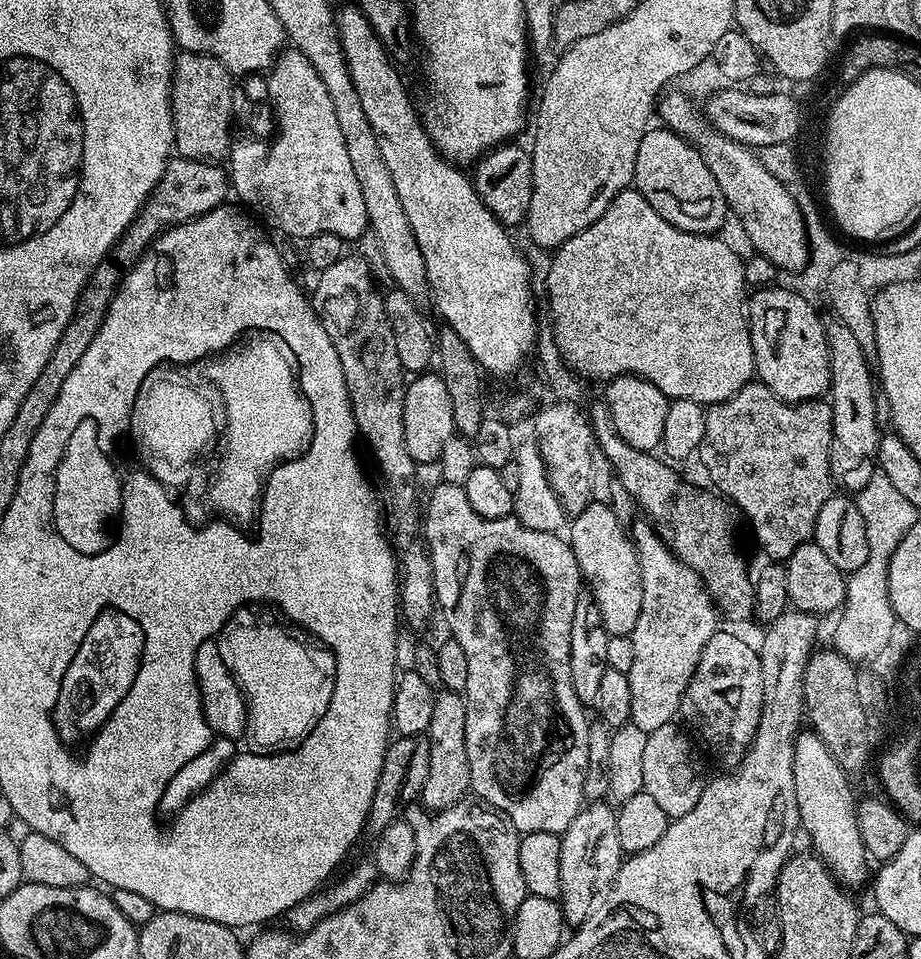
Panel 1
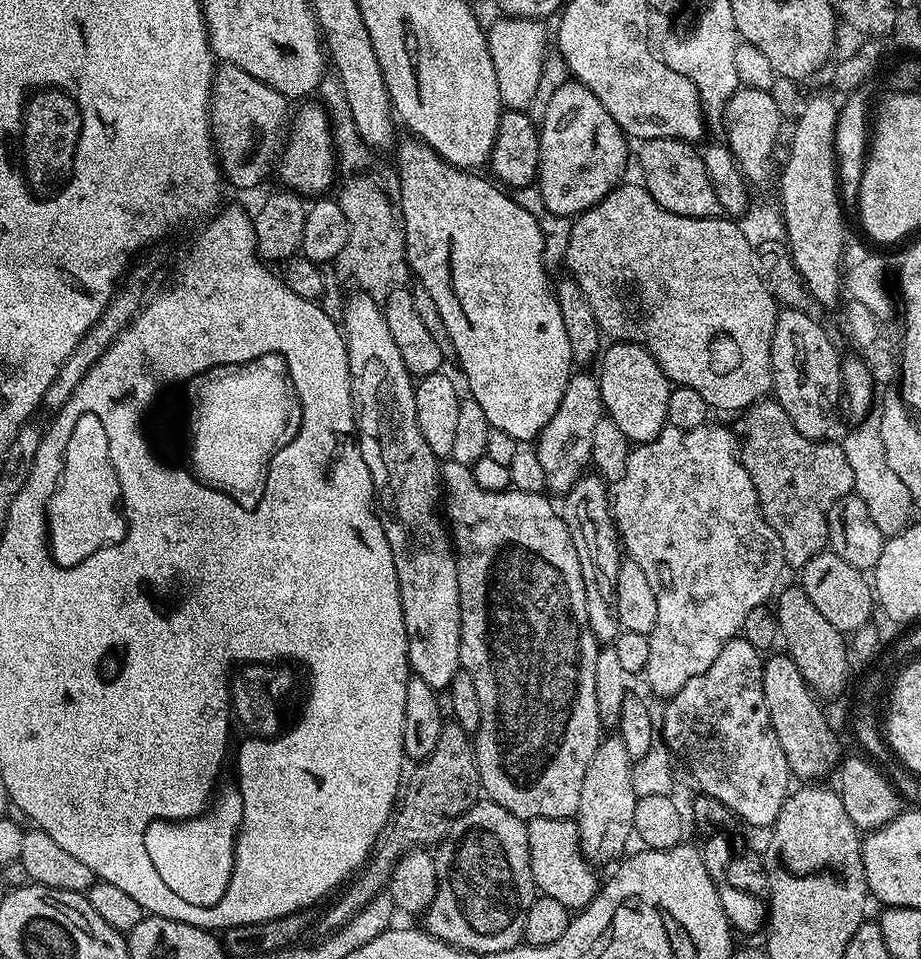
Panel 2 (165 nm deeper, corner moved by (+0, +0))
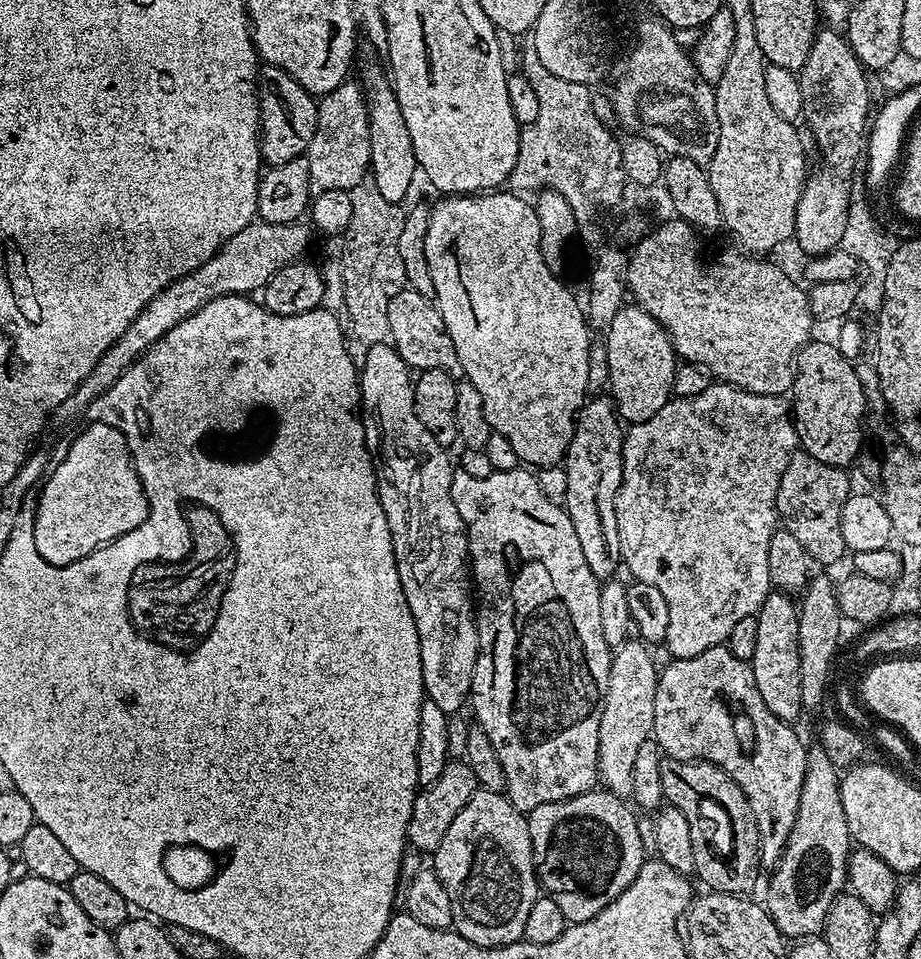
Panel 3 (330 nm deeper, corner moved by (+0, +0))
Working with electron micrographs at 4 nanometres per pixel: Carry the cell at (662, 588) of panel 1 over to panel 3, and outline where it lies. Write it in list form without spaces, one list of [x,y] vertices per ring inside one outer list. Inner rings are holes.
[[[719,382],[709,383],[702,394],[693,400],[673,398],[654,414],[654,418],[646,418],[646,422],[631,425],[624,433],[624,449],[622,450],[622,482],[616,495],[616,517],[618,518],[618,542],[620,543],[620,559],[623,567],[632,571],[633,581],[641,580],[646,586],[654,586],[666,598],[666,607],[670,609],[670,626],[666,626],[664,644],[668,648],[668,656],[681,660],[694,658],[694,654],[702,654],[702,650],[710,650],[714,646],[724,644],[734,625],[747,616],[755,616],[764,604],[764,599],[773,591],[770,582],[770,566],[766,566],[766,554],[770,551],[770,538],[778,527],[776,499],[778,486],[782,482],[782,474],[786,470],[786,462],[798,451],[796,439],[796,422],[792,418],[789,401],[784,396],[767,396],[754,394],[732,384]]]

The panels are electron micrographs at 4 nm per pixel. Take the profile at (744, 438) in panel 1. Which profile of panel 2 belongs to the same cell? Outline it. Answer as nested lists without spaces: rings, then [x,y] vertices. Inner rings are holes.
[[[765,398],[757,400],[751,408],[743,413],[744,419],[744,436],[742,432],[742,443],[739,445],[740,461],[746,466],[746,470],[750,474],[750,478],[754,482],[754,490],[758,494],[758,502],[762,514],[766,518],[766,522],[770,522],[770,526],[774,530],[774,534],[778,534],[778,538],[784,547],[784,563],[789,569],[799,570],[806,566],[806,562],[810,562],[810,558],[814,558],[818,553],[828,548],[828,511],[834,506],[834,502],[838,502],[843,496],[853,495],[855,486],[854,470],[850,470],[850,465],[846,460],[846,454],[843,453],[841,445],[831,439],[823,440],[807,440],[802,434],[798,434],[798,430],[794,426],[794,422],[790,422],[790,418],[786,414],[786,410],[782,410],[782,406],[777,404],[775,399]]]

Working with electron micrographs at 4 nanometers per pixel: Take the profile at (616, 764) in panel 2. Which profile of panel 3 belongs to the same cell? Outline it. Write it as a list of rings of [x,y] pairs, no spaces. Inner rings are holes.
[[[636,638],[625,640],[621,648],[612,652],[602,722],[598,722],[598,780],[607,791],[621,798],[631,797],[634,757],[642,742],[652,736],[658,664],[648,652],[651,652],[649,645]]]

